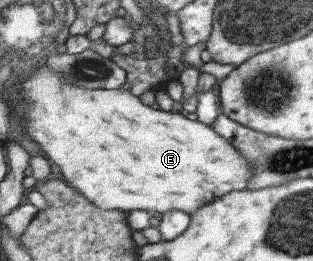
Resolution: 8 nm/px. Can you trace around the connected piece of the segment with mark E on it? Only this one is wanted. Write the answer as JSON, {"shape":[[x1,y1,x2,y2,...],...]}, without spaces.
{"shape":[[45,60,34,72,36,74,22,86,20,92,29,108,22,119,25,133,61,169,62,178,104,210,129,212,142,209,157,215,172,210,194,212,206,206,206,194,210,204,232,191,246,190,251,178,255,178,255,168,250,166,248,157,244,158,240,150,236,150,212,125,203,124,183,111,164,111,142,104,131,89,76,86,57,70,52,70]]}

